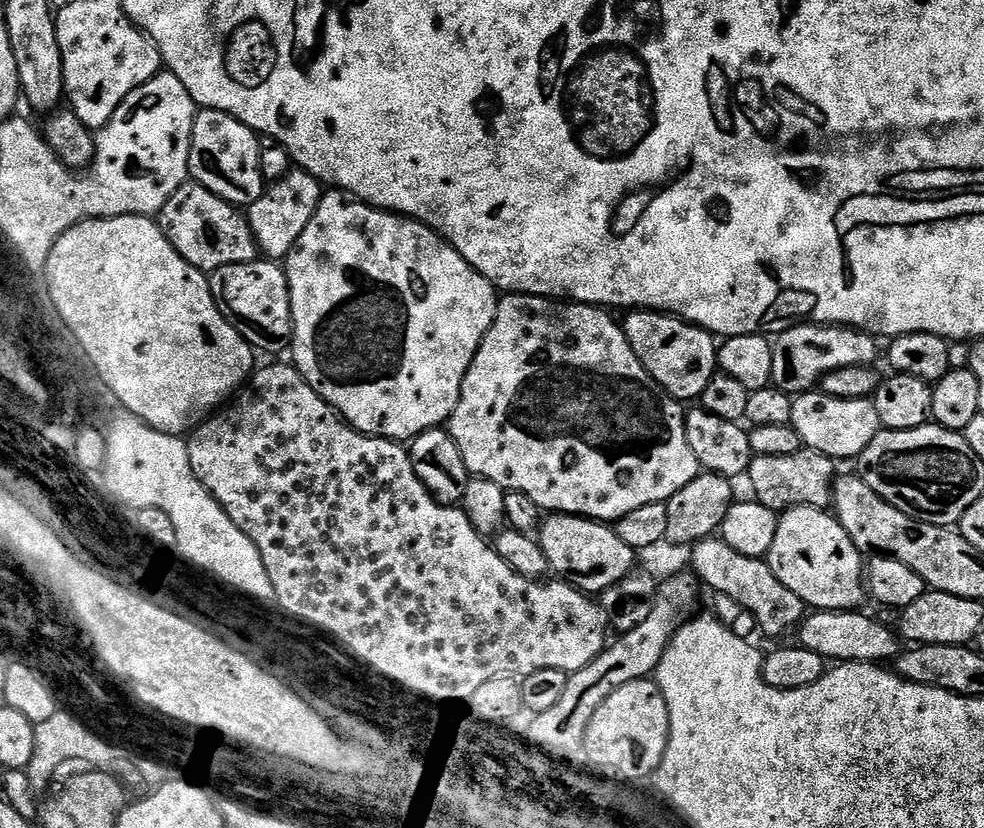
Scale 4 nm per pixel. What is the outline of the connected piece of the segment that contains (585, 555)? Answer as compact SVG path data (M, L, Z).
M548 514L538 528L540 548L546 554L549 569L585 594L607 593L627 576L633 575L637 549L618 538L615 527L584 516Z

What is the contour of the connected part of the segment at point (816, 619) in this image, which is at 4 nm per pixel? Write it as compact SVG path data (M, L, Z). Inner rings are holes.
M860 610L850 612L809 611L801 620L798 629L799 647L814 650L814 654L823 656L832 662L879 665L881 662L895 661L902 651L901 645L896 645L897 633L893 629L892 633L882 621L871 620L862 613L863 611Z

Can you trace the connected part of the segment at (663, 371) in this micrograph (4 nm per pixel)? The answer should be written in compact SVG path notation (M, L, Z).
M632 310L625 316L628 317L622 320L622 327L630 342L630 350L634 350L638 362L642 362L650 378L678 401L699 401L718 372L717 337L669 312Z

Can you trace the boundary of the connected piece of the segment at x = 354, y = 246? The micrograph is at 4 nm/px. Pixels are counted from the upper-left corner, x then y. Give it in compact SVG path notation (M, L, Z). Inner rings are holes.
M325 191L321 195L318 210L314 218L310 218L310 226L302 230L302 238L298 238L294 250L290 250L290 254L286 257L288 289L292 303L290 353L292 352L293 358L291 359L294 361L295 368L302 374L302 378L306 378L309 386L318 390L322 398L326 398L328 405L349 426L357 428L367 436L383 436L385 440L410 442L418 434L447 425L451 420L458 406L466 370L470 370L470 362L474 362L482 338L486 338L496 317L498 290L489 280L482 278L482 274L478 274L478 270L474 270L470 262L466 262L466 258L462 258L462 254L458 254L458 250L452 244L430 226L423 224L421 220L412 220L409 216L371 208L361 200L349 196L347 192L331 191Z

